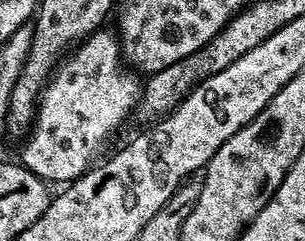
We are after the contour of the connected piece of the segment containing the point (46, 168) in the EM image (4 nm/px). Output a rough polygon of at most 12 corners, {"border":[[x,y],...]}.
{"border":[[113,31],[63,56],[20,163],[83,176],[139,107]]}

